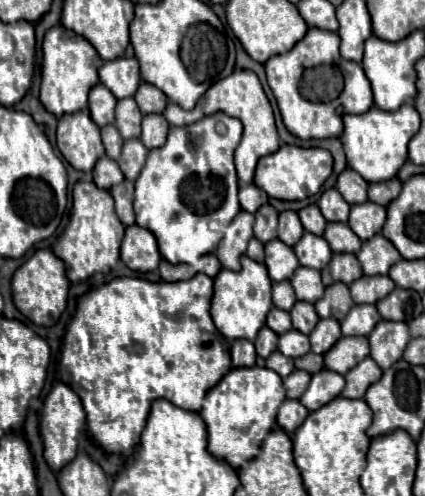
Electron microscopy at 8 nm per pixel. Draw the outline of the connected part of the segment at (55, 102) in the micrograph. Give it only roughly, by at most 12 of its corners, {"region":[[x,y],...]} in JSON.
{"region":[[46,31],[40,101],[56,117],[88,107],[104,59],[88,39]]}

